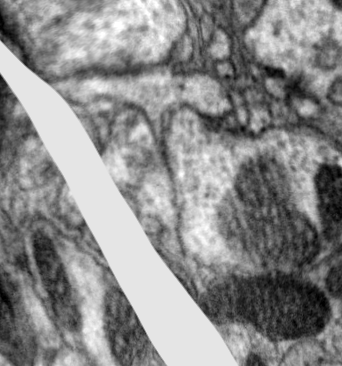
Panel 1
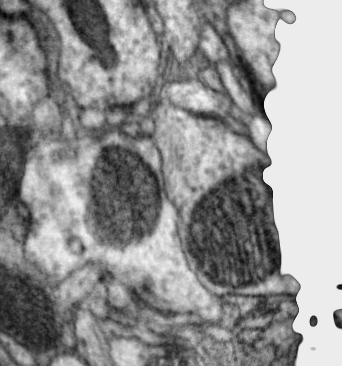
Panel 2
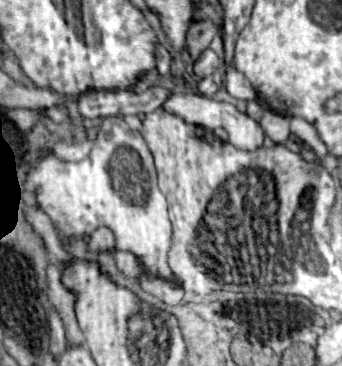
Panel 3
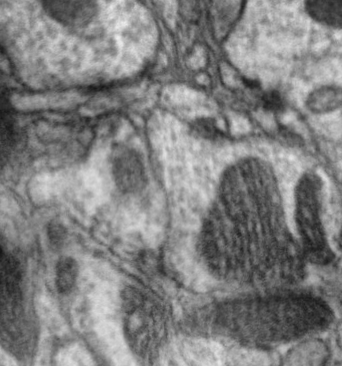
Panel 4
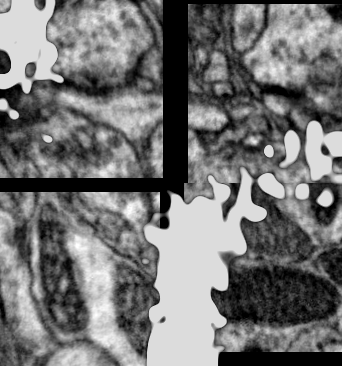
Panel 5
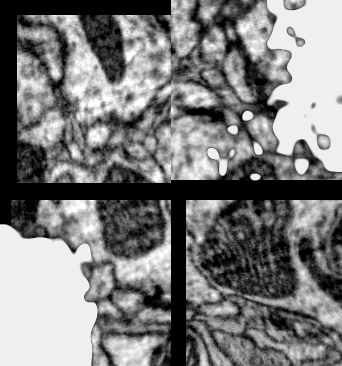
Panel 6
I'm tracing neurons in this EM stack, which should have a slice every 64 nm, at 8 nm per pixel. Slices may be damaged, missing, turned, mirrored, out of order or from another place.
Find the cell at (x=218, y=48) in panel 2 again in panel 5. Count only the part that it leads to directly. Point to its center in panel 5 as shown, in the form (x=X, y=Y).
(x=217, y=65)

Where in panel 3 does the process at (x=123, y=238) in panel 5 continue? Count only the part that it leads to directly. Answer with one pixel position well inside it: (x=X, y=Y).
(x=128, y=264)

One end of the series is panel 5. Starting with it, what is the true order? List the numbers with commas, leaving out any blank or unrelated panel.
5, 1, 4, 3, 6, 2

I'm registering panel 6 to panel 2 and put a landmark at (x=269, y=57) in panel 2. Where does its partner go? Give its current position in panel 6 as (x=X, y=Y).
(x=276, y=56)

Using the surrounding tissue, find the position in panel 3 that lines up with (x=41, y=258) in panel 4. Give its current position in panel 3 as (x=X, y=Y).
(x=48, y=255)

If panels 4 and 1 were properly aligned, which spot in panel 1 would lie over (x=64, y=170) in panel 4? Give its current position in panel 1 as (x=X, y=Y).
(x=48, y=188)

